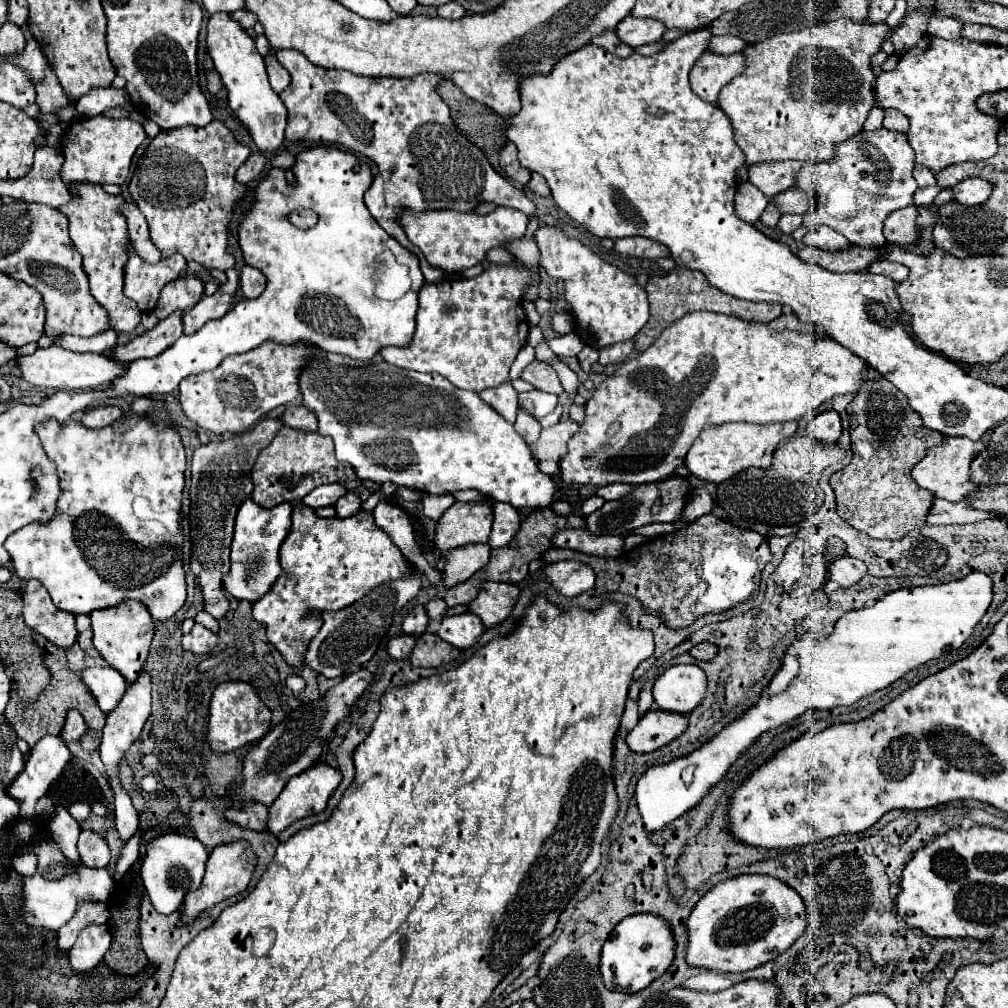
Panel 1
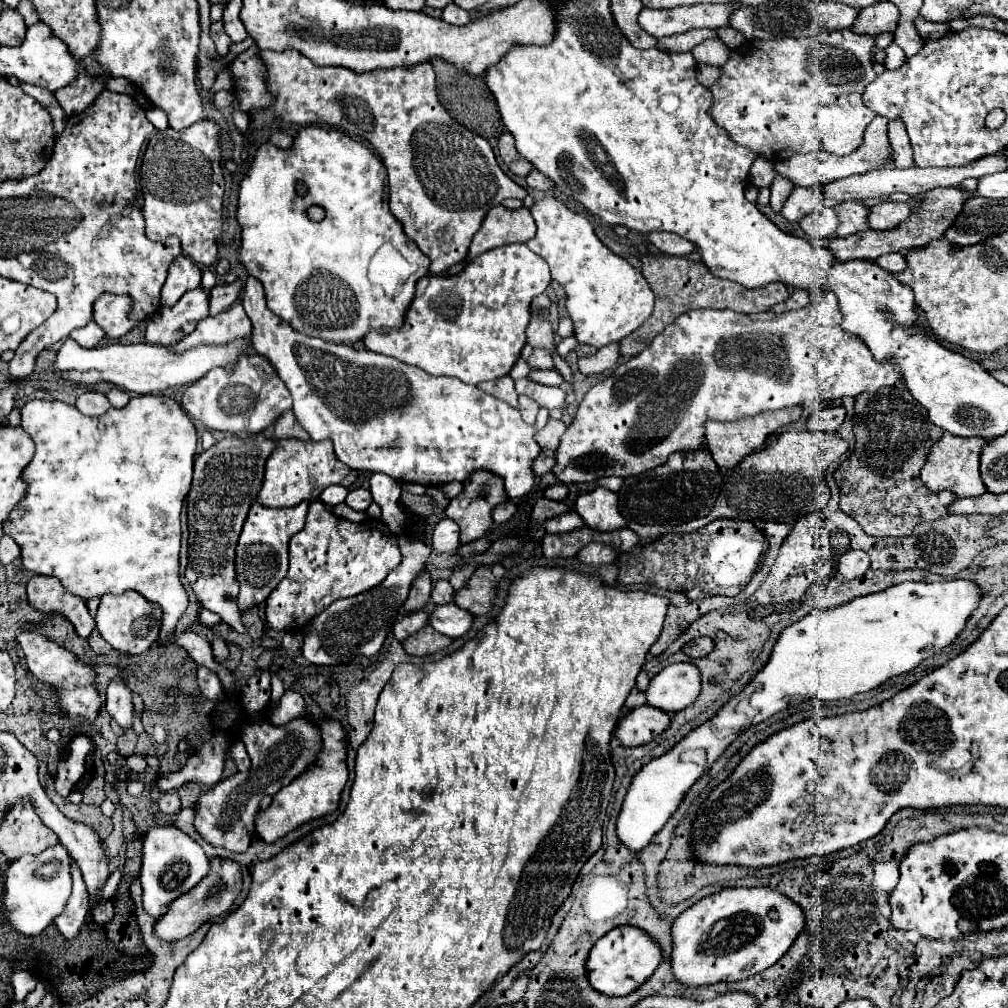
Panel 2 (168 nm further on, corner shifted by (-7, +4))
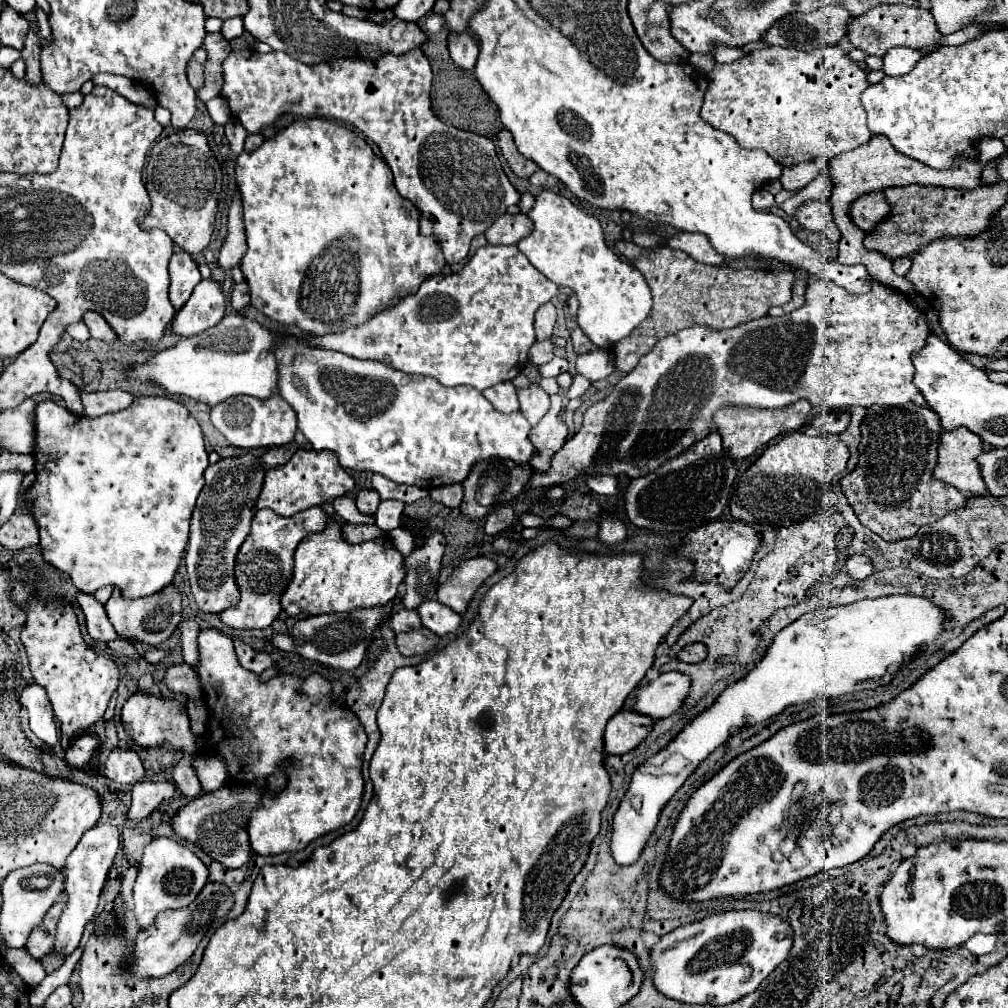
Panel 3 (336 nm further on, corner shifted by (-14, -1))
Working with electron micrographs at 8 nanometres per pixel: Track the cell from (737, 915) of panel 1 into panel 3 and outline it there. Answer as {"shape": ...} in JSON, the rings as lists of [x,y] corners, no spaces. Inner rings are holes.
{"shape":[[[742,910],[742,912],[722,912],[700,922],[684,924],[666,936],[662,936],[650,948],[650,962],[652,962],[652,982],[660,994],[684,1002],[684,1004],[708,1004],[708,1006],[724,1006],[740,1000],[742,996],[754,992],[768,974],[786,960],[792,948],[792,928],[786,920],[756,912],[756,910]]]}

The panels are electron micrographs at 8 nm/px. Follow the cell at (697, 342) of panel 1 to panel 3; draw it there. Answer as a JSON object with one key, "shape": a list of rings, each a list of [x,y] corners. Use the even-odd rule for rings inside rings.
{"shape":[[[810,276],[808,286],[806,286],[806,294],[804,294],[804,304],[800,308],[796,308],[790,314],[784,314],[780,318],[772,318],[772,316],[764,316],[760,320],[752,320],[746,322],[742,326],[736,326],[732,330],[708,330],[706,326],[692,326],[692,328],[684,328],[672,336],[662,338],[654,350],[648,356],[642,356],[638,366],[626,374],[610,392],[608,398],[604,398],[602,402],[596,402],[594,406],[590,406],[584,414],[584,422],[582,428],[574,434],[574,438],[570,438],[560,452],[556,452],[552,456],[550,468],[546,472],[534,472],[530,476],[530,486],[532,488],[542,488],[542,486],[554,486],[554,484],[564,484],[566,480],[572,480],[576,476],[588,476],[588,474],[628,474],[630,478],[638,478],[644,476],[656,468],[660,468],[666,460],[676,458],[678,454],[682,454],[688,446],[692,446],[694,442],[702,440],[704,436],[710,434],[712,428],[712,414],[722,408],[722,406],[752,406],[752,408],[784,408],[790,406],[792,402],[806,398],[812,406],[822,406],[826,410],[846,410],[850,406],[864,406],[870,408],[874,404],[878,406],[904,406],[906,402],[910,402],[914,398],[914,394],[918,394],[918,388],[912,382],[914,376],[914,364],[912,364],[912,356],[914,352],[918,352],[920,348],[924,348],[928,334],[932,334],[928,320],[924,316],[924,312],[920,308],[916,308],[912,304],[912,300],[898,292],[898,290],[890,290],[884,284],[872,280],[872,290],[868,294],[848,294],[844,288],[836,286],[832,280],[824,280],[824,278],[816,278]]]}

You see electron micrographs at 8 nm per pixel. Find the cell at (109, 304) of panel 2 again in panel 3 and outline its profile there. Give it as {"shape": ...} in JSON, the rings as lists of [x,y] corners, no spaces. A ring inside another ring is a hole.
{"shape":[[[88,312],[84,314],[82,322],[88,326],[90,330],[90,336],[96,338],[96,340],[106,340],[106,342],[112,342],[116,338],[116,332],[110,328],[110,324],[98,314],[98,312]]]}

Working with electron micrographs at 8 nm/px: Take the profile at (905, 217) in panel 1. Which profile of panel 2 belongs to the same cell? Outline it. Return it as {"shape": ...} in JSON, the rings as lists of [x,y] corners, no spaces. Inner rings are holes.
{"shape":[[[879,203],[869,213],[869,223],[877,231],[889,231],[893,227],[899,227],[905,223],[911,215],[911,209],[907,203]]]}

